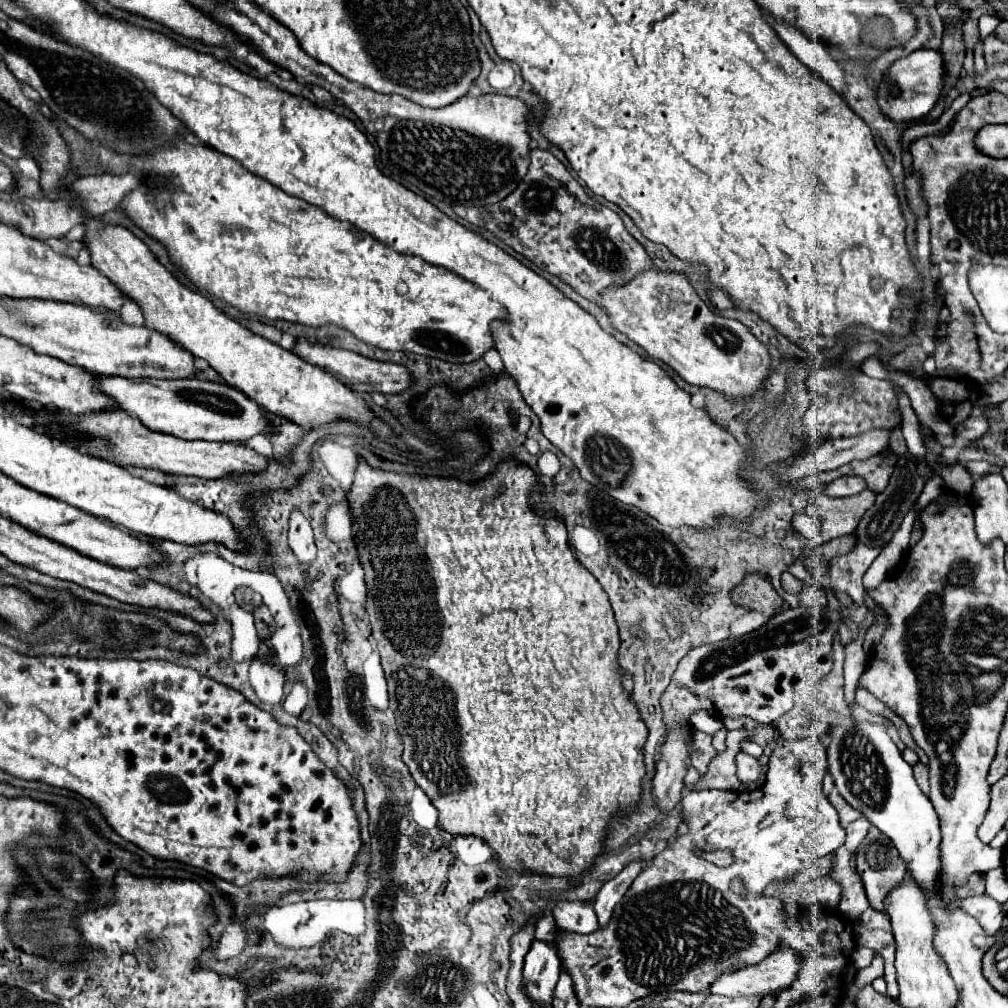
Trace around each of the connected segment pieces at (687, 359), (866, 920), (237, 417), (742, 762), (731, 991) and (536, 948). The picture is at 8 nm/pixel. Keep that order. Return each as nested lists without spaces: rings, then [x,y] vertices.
[[[646,269],[626,285],[608,285],[602,289],[600,303],[612,327],[638,343],[652,359],[664,361],[690,385],[710,387],[724,393],[730,401],[740,401],[756,393],[760,381],[772,369],[766,345],[740,321],[712,311],[682,271]]]
[[[868,907],[862,915],[860,915],[860,921],[870,927],[870,929],[884,929],[888,931],[890,929],[890,919],[882,913],[882,911],[876,911],[872,907]]]
[[[96,377],[96,387],[116,401],[120,409],[138,417],[148,429],[170,433],[180,439],[208,439],[208,441],[240,441],[244,443],[256,433],[266,431],[266,417],[254,401],[234,387],[188,379],[150,379],[150,377]]]
[[[746,753],[736,755],[736,767],[738,767],[738,779],[740,781],[756,781],[760,777],[760,771],[762,771],[758,759],[754,759]]]
[[[778,947],[770,957],[758,965],[748,965],[734,973],[718,977],[710,991],[726,997],[746,997],[746,995],[766,995],[770,991],[786,989],[794,983],[792,971],[800,967],[800,953],[788,953],[790,949]]]
[[[534,941],[524,959],[524,991],[536,1003],[550,1003],[560,977],[560,959],[546,941]]]

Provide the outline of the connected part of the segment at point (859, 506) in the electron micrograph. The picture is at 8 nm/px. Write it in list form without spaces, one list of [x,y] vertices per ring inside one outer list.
[[[864,489],[862,493],[844,499],[822,495],[822,505],[810,501],[804,513],[820,521],[820,535],[824,541],[830,541],[834,537],[854,533],[862,515],[870,509],[870,505],[874,505],[874,499],[876,493],[872,493],[870,489]]]

